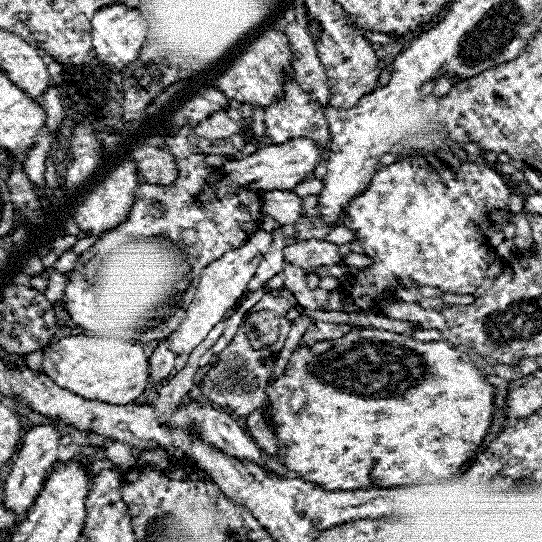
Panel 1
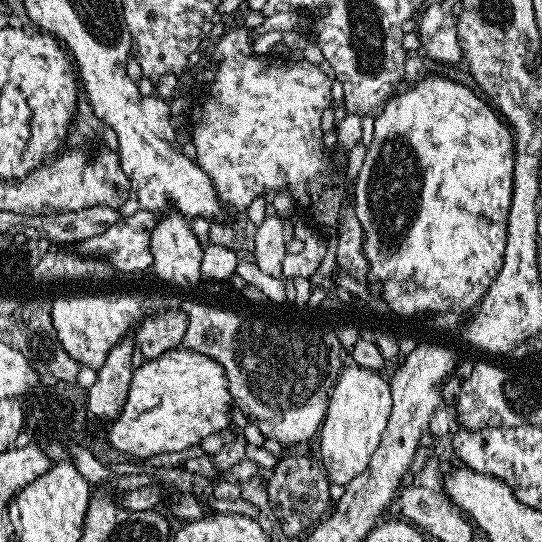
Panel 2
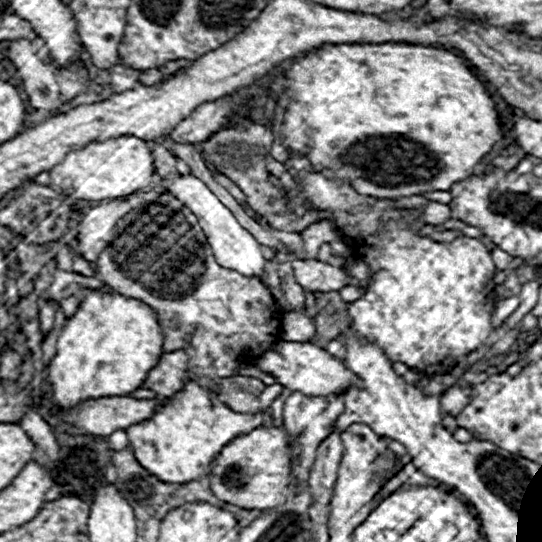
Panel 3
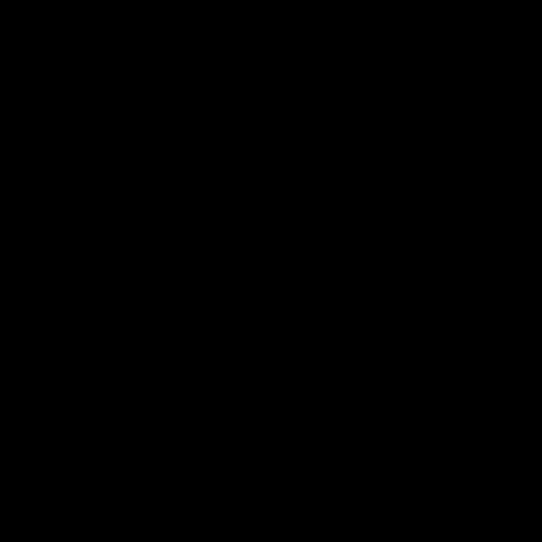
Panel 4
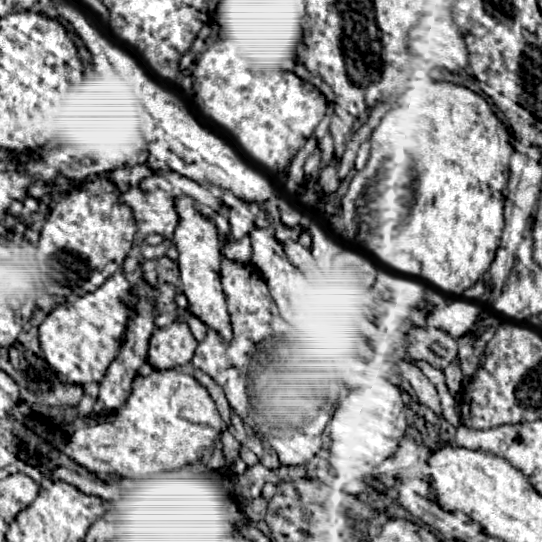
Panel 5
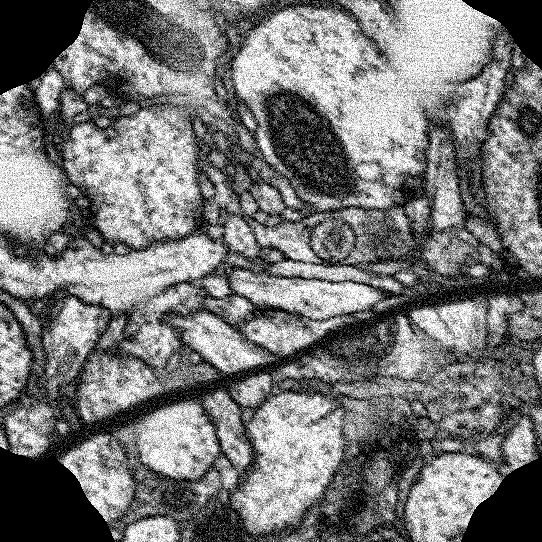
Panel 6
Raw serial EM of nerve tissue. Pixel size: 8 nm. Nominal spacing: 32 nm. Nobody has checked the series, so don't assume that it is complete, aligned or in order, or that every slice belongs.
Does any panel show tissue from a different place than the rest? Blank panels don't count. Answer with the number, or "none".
none

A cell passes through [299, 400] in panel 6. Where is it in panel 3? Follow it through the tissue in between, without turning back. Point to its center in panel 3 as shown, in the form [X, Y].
[106, 349]

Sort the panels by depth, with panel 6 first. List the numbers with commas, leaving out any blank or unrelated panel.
6, 5, 1, 2, 3

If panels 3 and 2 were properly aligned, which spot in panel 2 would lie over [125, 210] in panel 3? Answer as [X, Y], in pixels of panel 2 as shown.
[316, 395]

